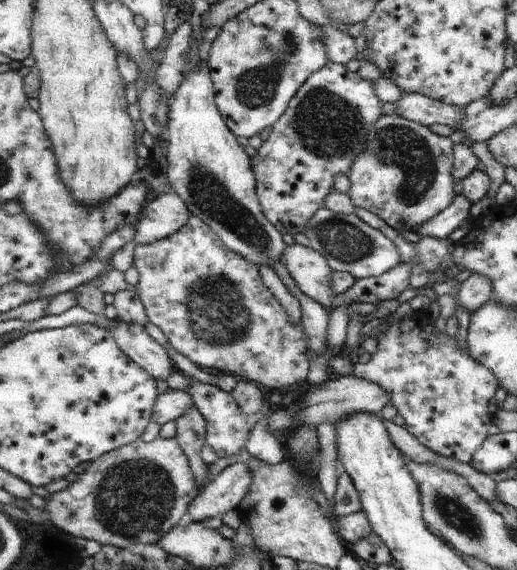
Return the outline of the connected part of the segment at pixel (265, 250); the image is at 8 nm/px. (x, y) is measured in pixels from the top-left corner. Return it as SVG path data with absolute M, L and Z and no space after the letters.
M207 61L197 66L191 64L188 77L182 82L170 103L170 121L167 127L167 161L168 181L171 188L184 200L192 216L198 217L211 227L220 239L232 251L247 257L257 266L264 265L273 268L273 263L281 262L285 253L286 243L282 242L282 233L270 223L265 216L261 200L257 194L257 179L253 170L253 158L248 157L242 145L238 143L236 134L228 127L224 116L216 102L211 69Z

